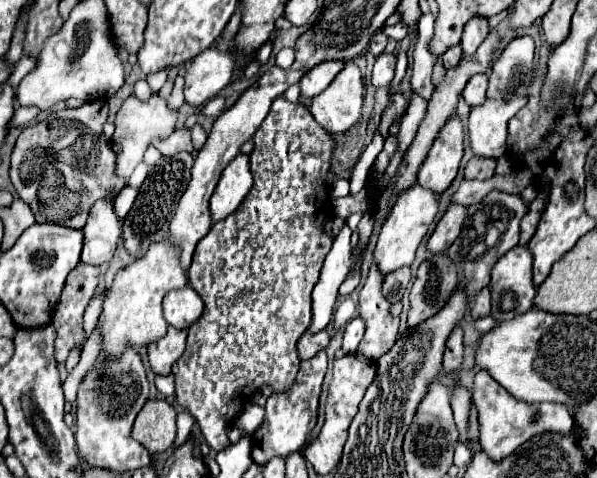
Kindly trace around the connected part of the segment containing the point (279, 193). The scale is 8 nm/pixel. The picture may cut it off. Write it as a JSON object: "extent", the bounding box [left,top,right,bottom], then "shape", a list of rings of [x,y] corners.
{"extent":[173,95,335,451],"shape":[[[283,95],[277,97],[269,109],[269,115],[265,117],[265,121],[261,123],[261,127],[257,129],[257,133],[253,135],[253,143],[255,149],[249,155],[249,165],[251,165],[251,175],[253,175],[253,187],[249,191],[249,195],[245,197],[245,201],[239,205],[239,209],[235,213],[231,213],[227,219],[217,221],[211,231],[197,243],[195,255],[193,255],[193,263],[187,271],[189,283],[191,287],[201,295],[201,299],[205,301],[205,309],[203,315],[187,329],[187,347],[185,353],[181,355],[181,359],[173,365],[173,375],[175,375],[175,397],[177,403],[181,407],[185,407],[195,421],[201,427],[201,433],[205,435],[205,441],[211,449],[221,451],[225,449],[231,441],[227,437],[227,429],[233,425],[237,411],[253,397],[257,395],[263,387],[271,387],[273,393],[285,393],[285,389],[289,389],[289,385],[293,385],[297,369],[299,369],[299,357],[297,357],[297,337],[301,337],[301,333],[307,331],[309,323],[311,323],[311,289],[315,287],[317,279],[319,279],[319,271],[323,267],[323,259],[327,257],[331,245],[333,245],[333,237],[325,231],[325,223],[329,219],[335,219],[333,213],[333,205],[329,201],[329,171],[331,171],[331,157],[335,151],[335,141],[333,137],[321,127],[317,125],[317,121],[311,117],[309,109],[301,103],[291,103],[287,101]]]}

